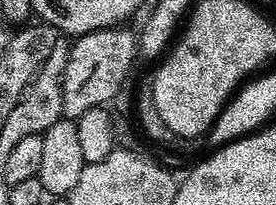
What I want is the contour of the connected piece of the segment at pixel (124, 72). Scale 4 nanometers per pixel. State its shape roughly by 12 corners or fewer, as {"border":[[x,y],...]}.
{"border":[[135,31],[73,39],[62,112],[77,120],[122,90]]}

